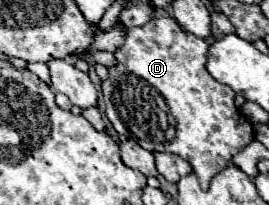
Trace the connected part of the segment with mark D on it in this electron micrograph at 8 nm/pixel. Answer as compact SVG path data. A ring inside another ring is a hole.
M155 17L143 27L121 25L121 29L125 31L125 41L115 51L117 65L107 67L109 77L101 83L111 125L119 135L137 141L143 149L167 151L183 157L191 163L203 189L207 189L211 177L221 169L229 167L229 159L253 141L253 125L243 121L241 113L233 103L235 91L215 81L205 69L207 41L195 37L193 33L185 33L173 17Z

